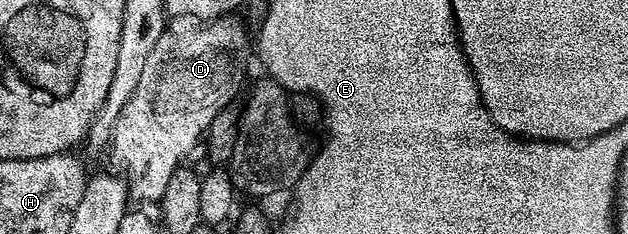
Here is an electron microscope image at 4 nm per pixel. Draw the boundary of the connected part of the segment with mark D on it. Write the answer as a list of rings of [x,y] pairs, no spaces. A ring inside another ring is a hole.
[[[223,17],[199,24],[195,33],[186,25],[189,24],[171,24],[160,35],[156,47],[152,47],[152,55],[148,55],[144,62],[144,71],[136,83],[136,91],[132,91],[132,99],[124,103],[124,111],[120,111],[110,136],[114,161],[119,165],[117,168],[133,200],[135,197],[138,201],[161,202],[168,179],[172,179],[172,175],[185,162],[185,155],[192,145],[203,140],[212,119],[216,119],[218,112],[237,98],[234,96],[242,85],[246,52],[252,49],[252,44],[243,37],[242,28]]]

